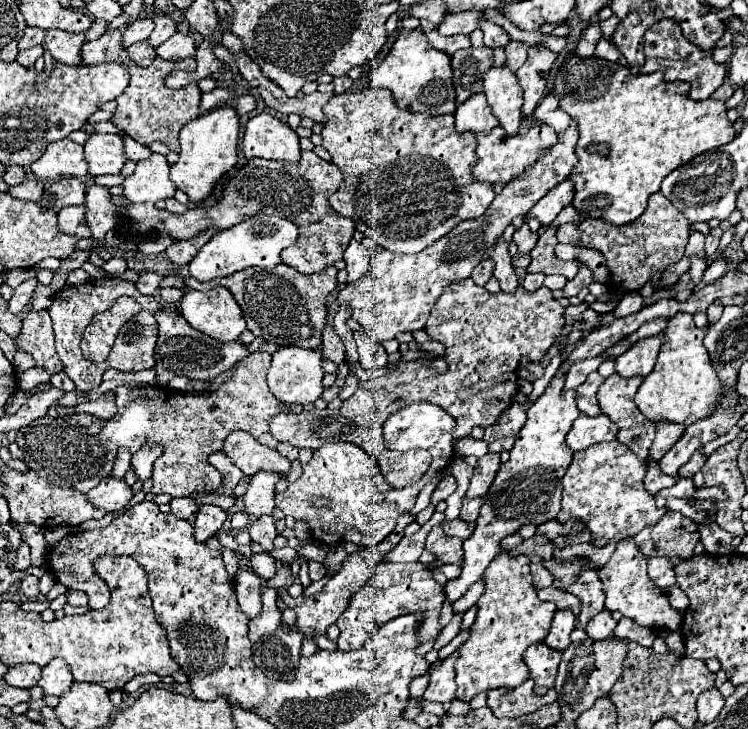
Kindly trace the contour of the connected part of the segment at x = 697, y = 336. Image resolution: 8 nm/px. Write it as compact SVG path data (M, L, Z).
M676 313L666 327L666 343L660 349L654 371L644 377L634 403L654 423L682 423L692 425L694 421L710 417L718 409L722 397L722 383L710 363L706 347L702 345L706 329L698 329L688 313Z

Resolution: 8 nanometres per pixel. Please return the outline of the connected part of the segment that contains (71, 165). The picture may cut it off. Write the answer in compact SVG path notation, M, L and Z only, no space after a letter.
M62 139L48 145L46 153L32 163L32 173L38 179L56 181L62 177L84 177L88 175L88 163L84 159L82 145Z

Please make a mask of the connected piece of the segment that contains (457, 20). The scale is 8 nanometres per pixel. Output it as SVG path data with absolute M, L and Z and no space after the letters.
M464 11L464 13L450 13L446 15L446 19L438 25L438 33L440 35L470 35L474 29L480 27L480 21L486 19L484 13L476 13L476 11Z

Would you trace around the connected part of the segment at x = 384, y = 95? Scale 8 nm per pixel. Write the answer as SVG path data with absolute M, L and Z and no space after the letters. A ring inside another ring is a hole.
M374 87L334 95L323 112L328 119L322 129L322 147L326 147L332 163L344 175L342 185L330 195L328 203L338 215L350 217L364 237L374 239L382 247L394 253L418 253L450 233L460 221L480 217L494 201L496 193L492 185L474 181L472 175L472 167L476 165L476 137L472 133L458 133L454 115L406 113L398 109L388 89Z

